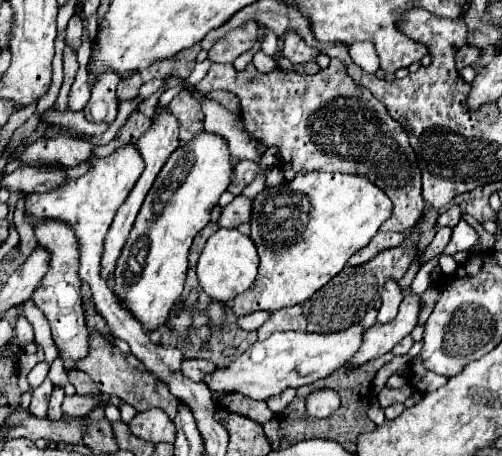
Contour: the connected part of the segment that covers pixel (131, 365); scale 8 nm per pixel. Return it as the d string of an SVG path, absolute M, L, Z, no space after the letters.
M89 335L89 345L91 345L89 355L83 361L79 361L79 369L83 369L95 381L95 385L99 387L101 393L117 395L119 399L123 399L137 411L147 411L147 409L159 407L173 421L173 417L179 409L179 401L175 397L171 397L169 389L163 383L159 383L159 379L155 379L153 373L143 369L143 365L133 355L121 355L121 351L115 345L107 343L101 335Z

